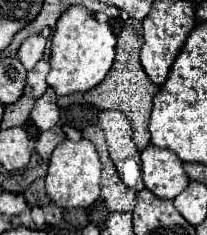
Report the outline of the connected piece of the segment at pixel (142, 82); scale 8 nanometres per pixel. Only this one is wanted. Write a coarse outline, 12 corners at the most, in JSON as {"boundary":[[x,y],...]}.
{"boundary":[[138,19],[118,35],[106,81],[84,93],[98,109],[118,109],[132,139],[150,145],[148,119],[160,91],[140,65]]}

